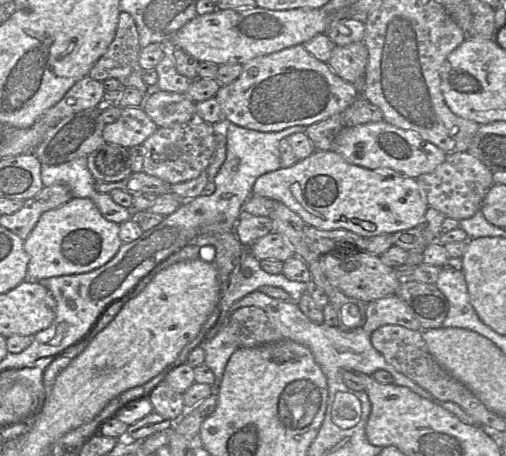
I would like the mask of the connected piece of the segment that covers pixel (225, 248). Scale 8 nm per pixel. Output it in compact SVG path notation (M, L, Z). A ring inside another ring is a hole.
M234 231L221 234L202 234L184 246L177 252L171 254L164 261L159 263L153 270L143 277L136 287L129 293L128 297L137 296L161 270L172 264L202 259L213 262L218 271L220 283L220 298L228 287L230 273L238 264L240 257L247 247L243 246Z

